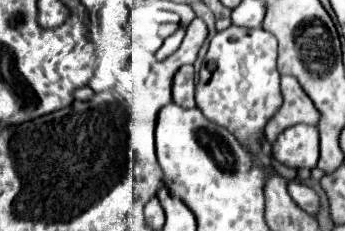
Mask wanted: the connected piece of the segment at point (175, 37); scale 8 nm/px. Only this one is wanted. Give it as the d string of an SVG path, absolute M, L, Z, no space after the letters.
M179 28L175 34L171 34L169 38L165 38L163 46L161 46L161 48L159 48L159 52L157 52L157 60L163 60L163 58L171 56L171 54L181 46L183 36L185 36L185 28Z

